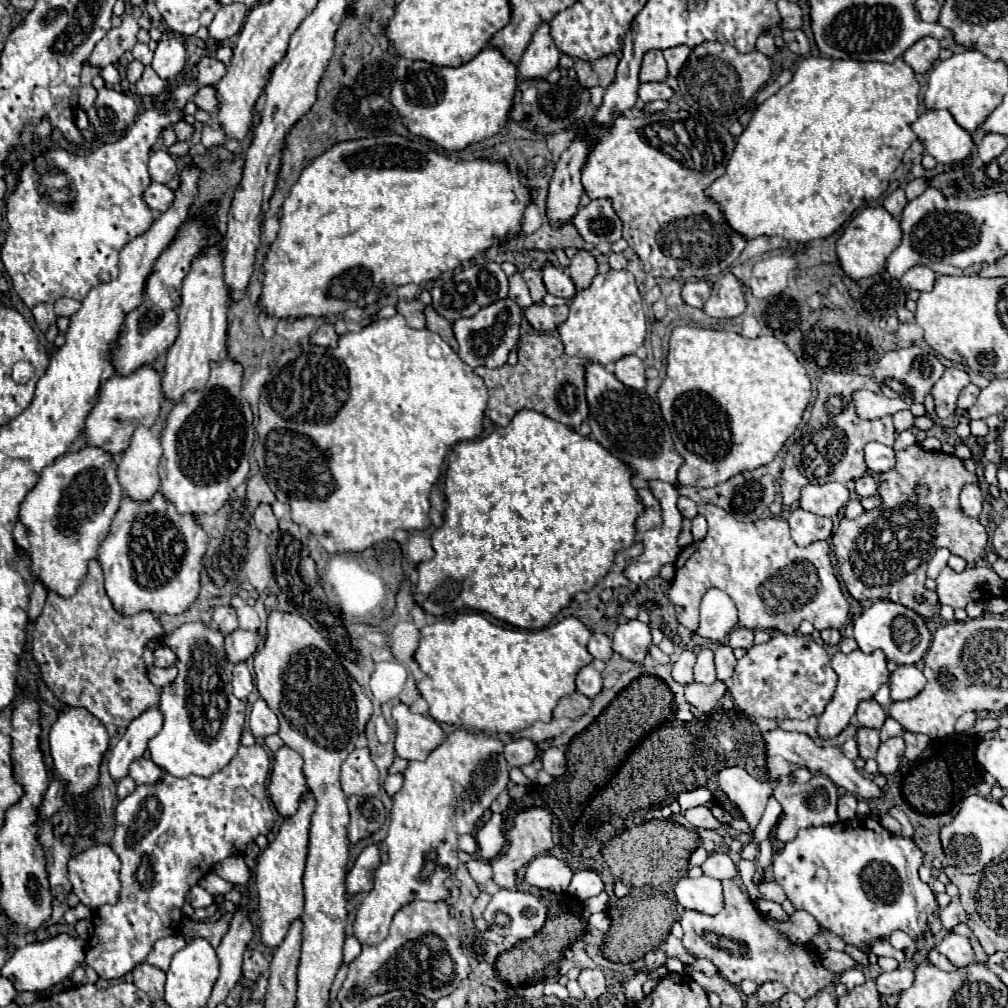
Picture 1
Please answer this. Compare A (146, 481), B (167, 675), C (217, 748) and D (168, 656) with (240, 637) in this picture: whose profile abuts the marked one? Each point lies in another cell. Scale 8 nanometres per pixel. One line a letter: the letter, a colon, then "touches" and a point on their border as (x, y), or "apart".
A: apart
B: apart
C: touches (226, 651)
D: apart

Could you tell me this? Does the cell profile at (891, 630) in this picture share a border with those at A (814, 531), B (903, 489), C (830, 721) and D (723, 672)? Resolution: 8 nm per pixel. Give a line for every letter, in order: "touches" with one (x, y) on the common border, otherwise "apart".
A: apart
B: touches (904, 606)
C: touches (875, 650)
D: apart

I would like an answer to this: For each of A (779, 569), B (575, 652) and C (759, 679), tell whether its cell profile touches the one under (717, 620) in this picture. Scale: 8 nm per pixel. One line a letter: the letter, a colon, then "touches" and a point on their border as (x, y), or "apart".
A: touches (726, 594)
B: apart
C: apart

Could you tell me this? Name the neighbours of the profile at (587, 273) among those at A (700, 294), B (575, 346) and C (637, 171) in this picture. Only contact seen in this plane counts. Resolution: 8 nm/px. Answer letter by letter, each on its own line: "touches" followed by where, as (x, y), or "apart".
A: apart
B: touches (589, 284)
C: apart

